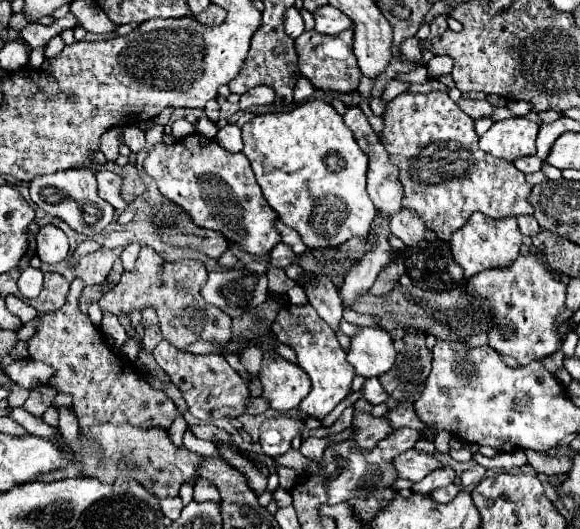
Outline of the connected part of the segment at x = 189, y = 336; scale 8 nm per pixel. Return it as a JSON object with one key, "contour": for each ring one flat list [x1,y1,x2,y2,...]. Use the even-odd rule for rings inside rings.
{"contour":[[142,248,138,256,138,266,134,272,124,272,122,280,100,298,100,310,108,314,128,314,132,310,144,310,154,306,160,318,160,330,166,342,176,348,184,348,192,342,204,340,214,344,226,344,232,340,232,318,204,302,198,294,202,282,206,282,206,268,200,260,182,260,182,262,164,262,150,248]]}

